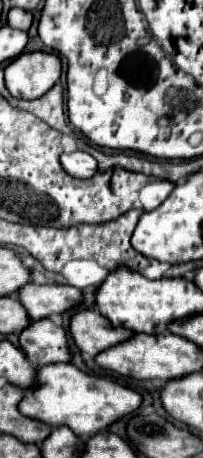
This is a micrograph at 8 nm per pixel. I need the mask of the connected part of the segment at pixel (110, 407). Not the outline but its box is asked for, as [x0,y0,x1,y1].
[19,364,141,436]

